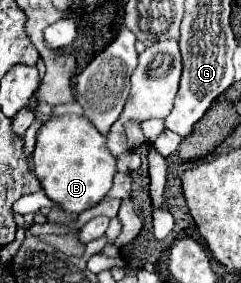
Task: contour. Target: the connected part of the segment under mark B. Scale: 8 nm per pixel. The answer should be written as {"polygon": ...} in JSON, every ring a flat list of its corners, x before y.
{"polygon":[[80,115,50,117,38,131,32,163,34,175,38,177,46,197,70,217,78,217,82,211,98,205,100,199,110,191,112,179,118,173,118,163,106,147,106,137]]}

